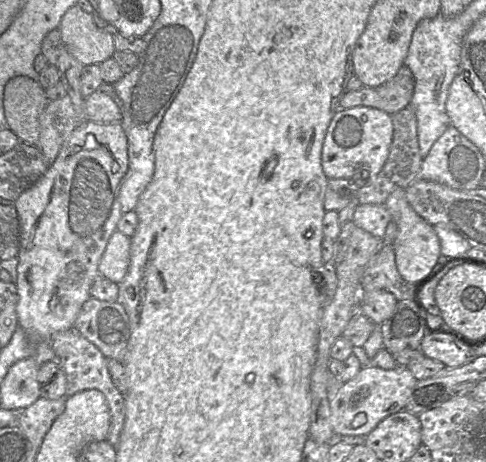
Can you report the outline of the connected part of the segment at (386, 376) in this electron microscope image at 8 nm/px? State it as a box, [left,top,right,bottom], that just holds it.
[329,365,417,437]

